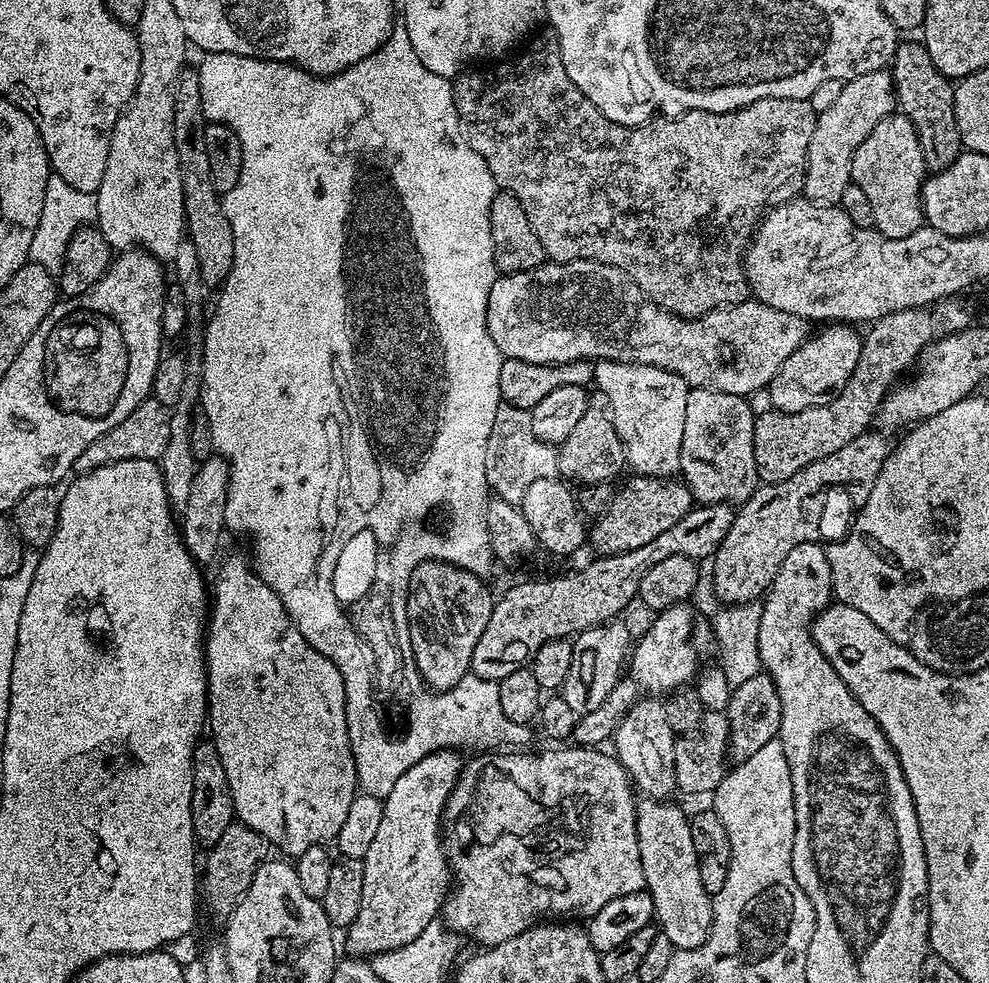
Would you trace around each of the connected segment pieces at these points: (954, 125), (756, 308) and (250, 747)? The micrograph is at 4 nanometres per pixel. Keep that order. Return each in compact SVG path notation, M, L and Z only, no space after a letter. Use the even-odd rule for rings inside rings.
M919 39L908 40L905 44L904 41L897 43L890 71L895 103L918 134L925 165L935 166L937 169L950 166L950 162L954 162L954 158L958 158L962 151L958 122L954 118L953 81L943 76L938 66L934 66L930 50L926 50Z
M569 260L564 264L551 264L545 262L539 264L534 270L522 270L497 275L494 286L490 290L488 299L488 329L490 338L494 338L494 346L509 360L521 360L522 362L534 362L535 364L565 364L571 360L617 360L623 364L645 364L646 366L658 366L667 372L673 372L682 377L688 383L689 389L705 388L706 390L718 390L722 394L734 394L735 396L751 397L751 392L767 389L768 383L778 374L778 366L802 346L802 342L810 335L809 321L798 318L794 314L786 314L782 310L774 310L774 306L766 306L755 298L740 301L738 304L726 304L722 308L712 308L706 314L685 318L676 316L673 312L660 308L622 270L618 270L609 264L603 264L597 260Z
M247 555L228 556L220 568L220 581L210 596L204 662L208 665L206 724L230 781L236 820L262 834L269 845L277 844L288 858L302 855L315 844L335 841L342 822L346 822L350 802L358 795L346 726L346 686L338 666L302 638L286 614L286 606L262 582Z

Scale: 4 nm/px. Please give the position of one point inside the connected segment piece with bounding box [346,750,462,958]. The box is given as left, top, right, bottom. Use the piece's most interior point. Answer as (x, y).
(407, 877)

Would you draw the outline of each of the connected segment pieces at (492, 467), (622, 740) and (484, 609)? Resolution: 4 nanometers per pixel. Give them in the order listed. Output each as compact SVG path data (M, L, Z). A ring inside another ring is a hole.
M503 402L494 414L494 426L490 426L490 438L486 445L486 478L488 487L499 499L519 505L526 486L538 482L538 478L550 478L559 473L557 449L542 442L532 432L532 413L529 409L510 406Z
M640 698L628 709L614 733L614 755L628 772L628 777L645 797L663 801L676 787L677 733L670 730L664 704L656 698Z
M440 558L420 562L419 566L410 572L411 584L412 589L408 592L408 613L406 613L407 643L410 648L412 644L413 650L416 651L414 667L419 670L424 683L442 693L447 688L455 686L462 677L469 675L474 646L478 646L478 638L482 638L482 630L486 630L486 622L490 622L494 596L491 596L486 589L480 588L481 577Z

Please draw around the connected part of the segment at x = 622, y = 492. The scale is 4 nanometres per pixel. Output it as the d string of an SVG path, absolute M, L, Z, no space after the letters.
M633 475L631 479L629 484L613 491L605 512L591 521L590 548L592 544L593 550L596 551L593 553L613 556L638 550L638 546L646 546L646 542L658 538L662 530L670 530L674 522L681 520L694 507L692 491L683 479L637 475Z

